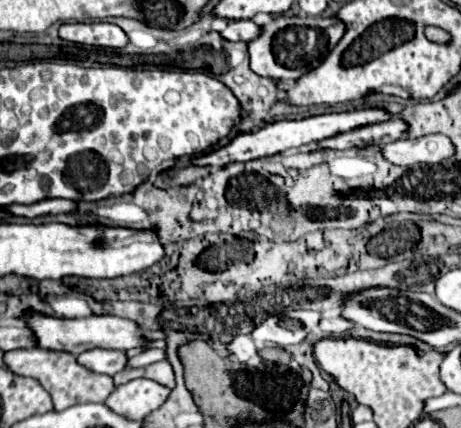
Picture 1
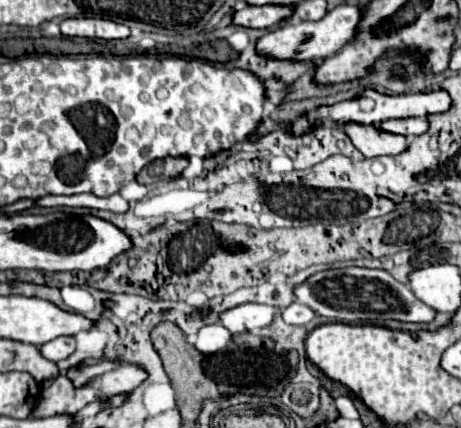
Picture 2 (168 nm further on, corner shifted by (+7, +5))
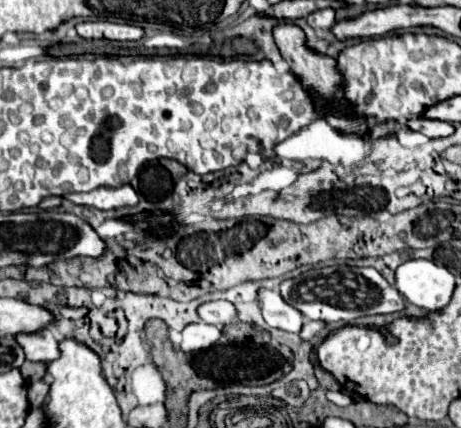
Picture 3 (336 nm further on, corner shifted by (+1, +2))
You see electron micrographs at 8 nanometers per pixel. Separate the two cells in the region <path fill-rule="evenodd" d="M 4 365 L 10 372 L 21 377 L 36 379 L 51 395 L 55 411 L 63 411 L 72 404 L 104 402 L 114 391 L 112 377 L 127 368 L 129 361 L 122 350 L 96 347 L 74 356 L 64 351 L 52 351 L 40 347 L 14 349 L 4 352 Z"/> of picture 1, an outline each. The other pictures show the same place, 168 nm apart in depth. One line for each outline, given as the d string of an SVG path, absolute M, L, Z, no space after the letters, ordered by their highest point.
M40 347L14 349L4 352L4 365L10 372L21 377L36 379L51 395L55 411L63 411L72 404L104 402L114 391L112 377L94 373L80 366L76 356L64 351L52 351Z
M96 347L88 349L76 356L76 361L80 366L86 367L94 373L102 375L116 375L116 373L127 368L129 357L122 350L108 350Z

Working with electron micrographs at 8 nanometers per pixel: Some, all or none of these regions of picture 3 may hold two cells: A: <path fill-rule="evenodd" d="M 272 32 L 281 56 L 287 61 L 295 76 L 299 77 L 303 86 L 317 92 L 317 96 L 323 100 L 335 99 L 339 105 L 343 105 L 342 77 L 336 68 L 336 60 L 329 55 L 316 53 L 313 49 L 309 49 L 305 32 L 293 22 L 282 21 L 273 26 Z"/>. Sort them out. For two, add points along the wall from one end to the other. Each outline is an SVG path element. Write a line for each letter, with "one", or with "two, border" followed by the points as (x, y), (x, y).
A: one

